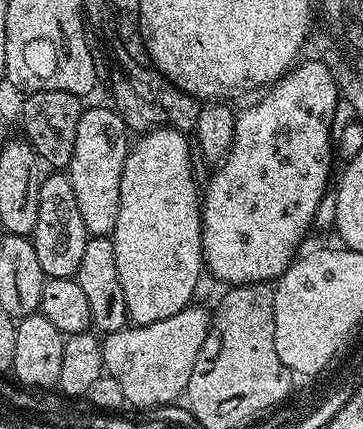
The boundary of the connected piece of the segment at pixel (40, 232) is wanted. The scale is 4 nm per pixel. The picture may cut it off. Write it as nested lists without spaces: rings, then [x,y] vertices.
[[[51,173],[48,179],[46,176],[39,184],[37,225],[33,232],[37,261],[41,261],[44,276],[47,279],[74,279],[81,269],[81,256],[85,253],[88,238],[68,176],[63,173]]]

